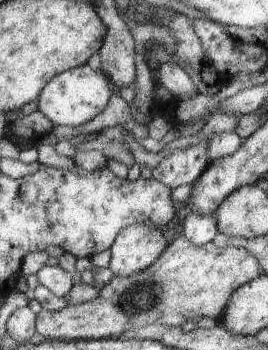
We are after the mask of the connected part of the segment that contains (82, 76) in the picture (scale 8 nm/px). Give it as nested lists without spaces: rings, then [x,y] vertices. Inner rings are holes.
[[[84,64],[77,68],[66,70],[60,75],[55,75],[45,90],[37,99],[38,111],[43,113],[54,126],[79,127],[99,115],[113,95],[113,85],[100,71],[93,71],[89,65]]]

